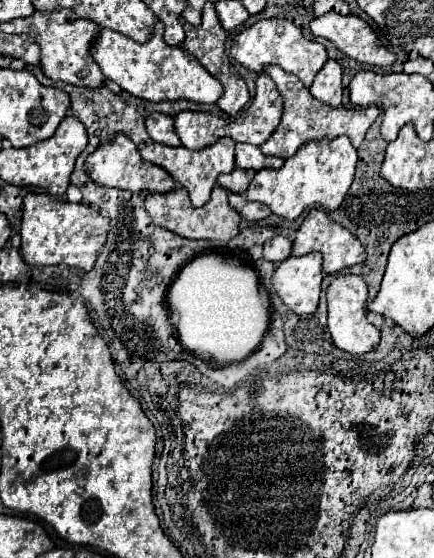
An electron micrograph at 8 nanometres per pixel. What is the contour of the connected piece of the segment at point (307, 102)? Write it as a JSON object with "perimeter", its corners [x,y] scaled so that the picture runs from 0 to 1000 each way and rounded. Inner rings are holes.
{"perimeter":[[[613,120],[613,134],[622,134],[631,142],[631,149],[641,152],[641,159],[645,159],[645,167],[654,174],[654,210],[650,210],[650,220],[631,235],[627,249],[618,249],[599,263],[604,274],[613,274],[613,278],[664,285],[710,253],[737,253],[747,246],[774,249],[779,242],[806,246],[811,260],[825,267],[829,256],[843,246],[843,235],[857,228],[857,220],[876,206],[871,192],[825,192],[825,195],[779,192],[779,195],[770,195],[760,188],[747,188],[742,181],[733,181],[733,177],[724,177],[714,170],[714,163],[700,156],[700,149],[682,134],[668,134],[659,127],[650,127],[645,120]]]}

